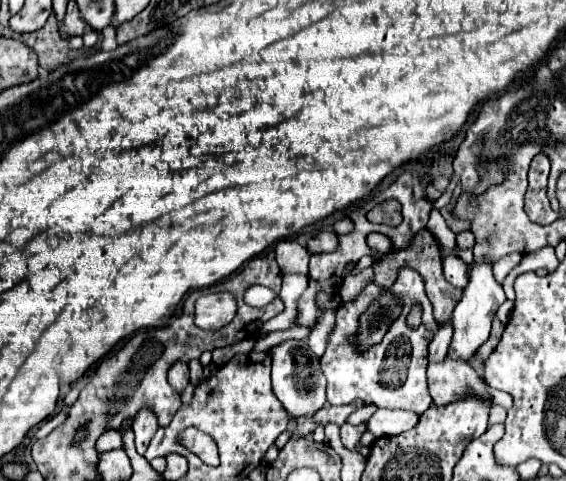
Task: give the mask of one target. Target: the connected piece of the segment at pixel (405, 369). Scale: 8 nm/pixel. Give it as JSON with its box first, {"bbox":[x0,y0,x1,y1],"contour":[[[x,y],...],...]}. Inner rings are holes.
{"bbox":[323,269,437,413],"contour":[[[401,269],[395,285],[391,287],[395,293],[401,293],[403,299],[403,313],[395,319],[389,327],[389,333],[383,337],[379,345],[373,345],[367,353],[359,355],[355,345],[349,341],[351,333],[357,333],[357,315],[361,309],[381,293],[381,287],[371,283],[367,289],[357,297],[357,301],[341,305],[337,311],[337,327],[329,339],[327,351],[323,353],[323,373],[327,377],[327,399],[331,405],[349,405],[351,401],[363,401],[365,405],[387,407],[387,409],[409,409],[415,413],[425,413],[431,407],[431,395],[427,389],[427,347],[437,331],[437,321],[433,319],[431,303],[425,297],[423,279],[417,271]],[[413,305],[421,305],[421,325],[411,329],[407,325],[407,315]]]}

